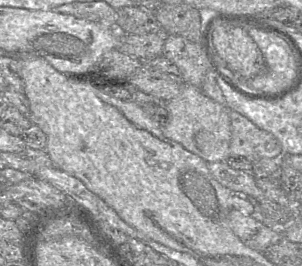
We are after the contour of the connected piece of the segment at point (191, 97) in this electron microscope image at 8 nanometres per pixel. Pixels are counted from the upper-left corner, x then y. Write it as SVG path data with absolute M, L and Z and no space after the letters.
M183 84L180 94L166 101L166 110L169 118L164 127L161 127L166 138L179 143L206 163L227 160L231 140L231 109L207 97L199 87Z

